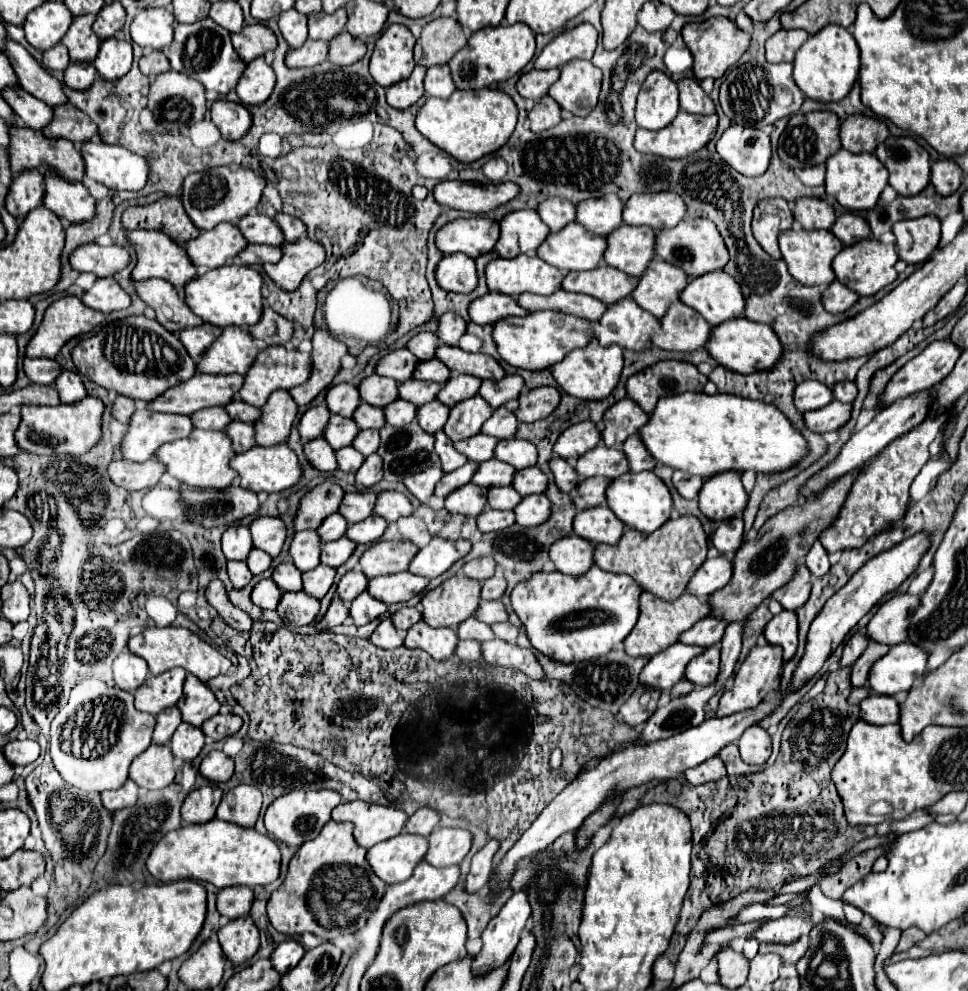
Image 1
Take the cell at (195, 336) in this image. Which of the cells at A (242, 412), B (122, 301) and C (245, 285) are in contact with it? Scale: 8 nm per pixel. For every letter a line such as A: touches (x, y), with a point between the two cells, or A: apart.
A: apart
B: apart
C: touches (213, 325)

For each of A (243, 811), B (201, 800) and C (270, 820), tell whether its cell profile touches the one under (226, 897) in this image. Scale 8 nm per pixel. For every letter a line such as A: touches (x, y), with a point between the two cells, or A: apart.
A: apart
B: apart
C: apart

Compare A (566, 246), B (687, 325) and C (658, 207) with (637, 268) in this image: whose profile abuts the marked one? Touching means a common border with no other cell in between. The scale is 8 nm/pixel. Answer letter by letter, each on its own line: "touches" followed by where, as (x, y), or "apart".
A: touches (605, 250)
B: apart
C: touches (641, 225)

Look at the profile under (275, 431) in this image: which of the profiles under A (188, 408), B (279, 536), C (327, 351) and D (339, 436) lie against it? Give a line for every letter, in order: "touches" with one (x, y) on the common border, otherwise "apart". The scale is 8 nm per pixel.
A: apart
B: apart
C: touches (293, 399)
D: apart

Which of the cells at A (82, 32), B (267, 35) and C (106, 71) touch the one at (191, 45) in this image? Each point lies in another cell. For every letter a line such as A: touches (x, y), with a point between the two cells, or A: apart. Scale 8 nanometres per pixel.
A: apart
B: touches (235, 49)
C: apart

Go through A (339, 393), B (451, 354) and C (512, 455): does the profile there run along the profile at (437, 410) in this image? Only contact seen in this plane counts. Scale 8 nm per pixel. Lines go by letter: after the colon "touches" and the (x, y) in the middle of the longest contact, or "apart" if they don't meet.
A: apart
B: apart
C: apart

